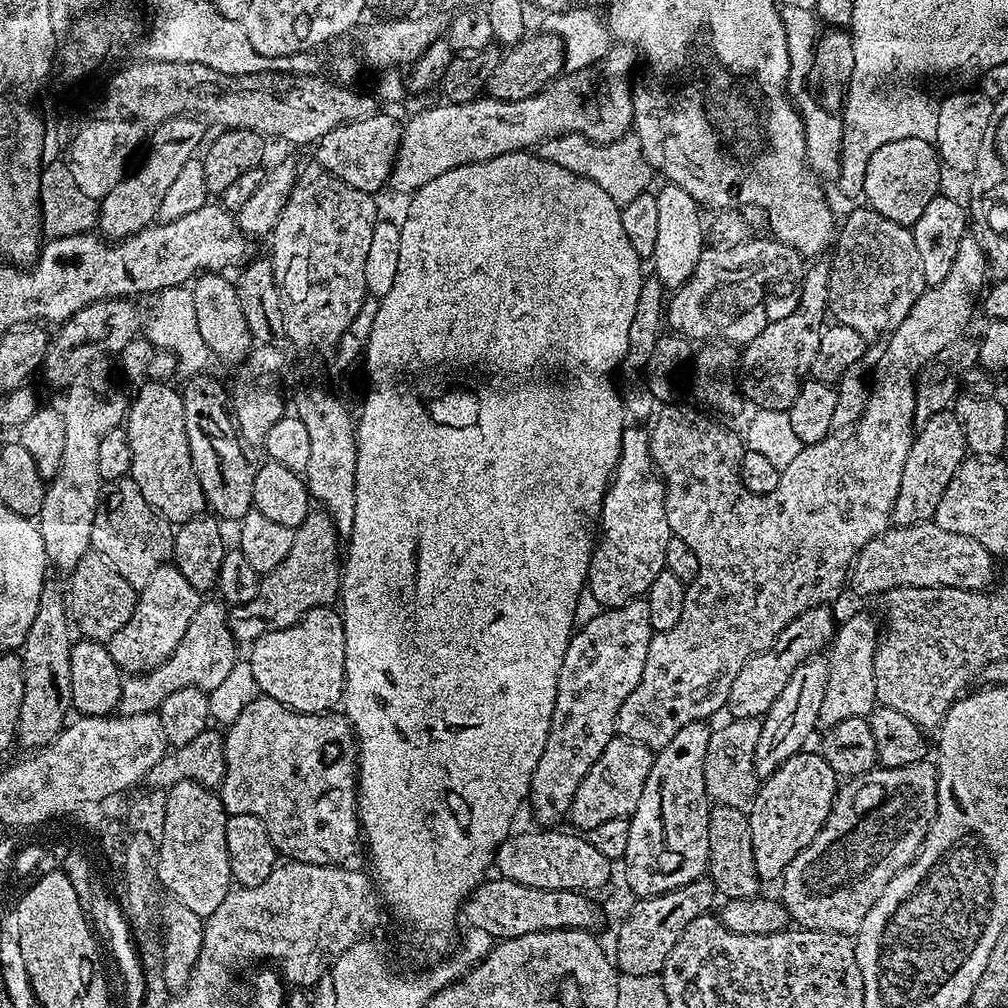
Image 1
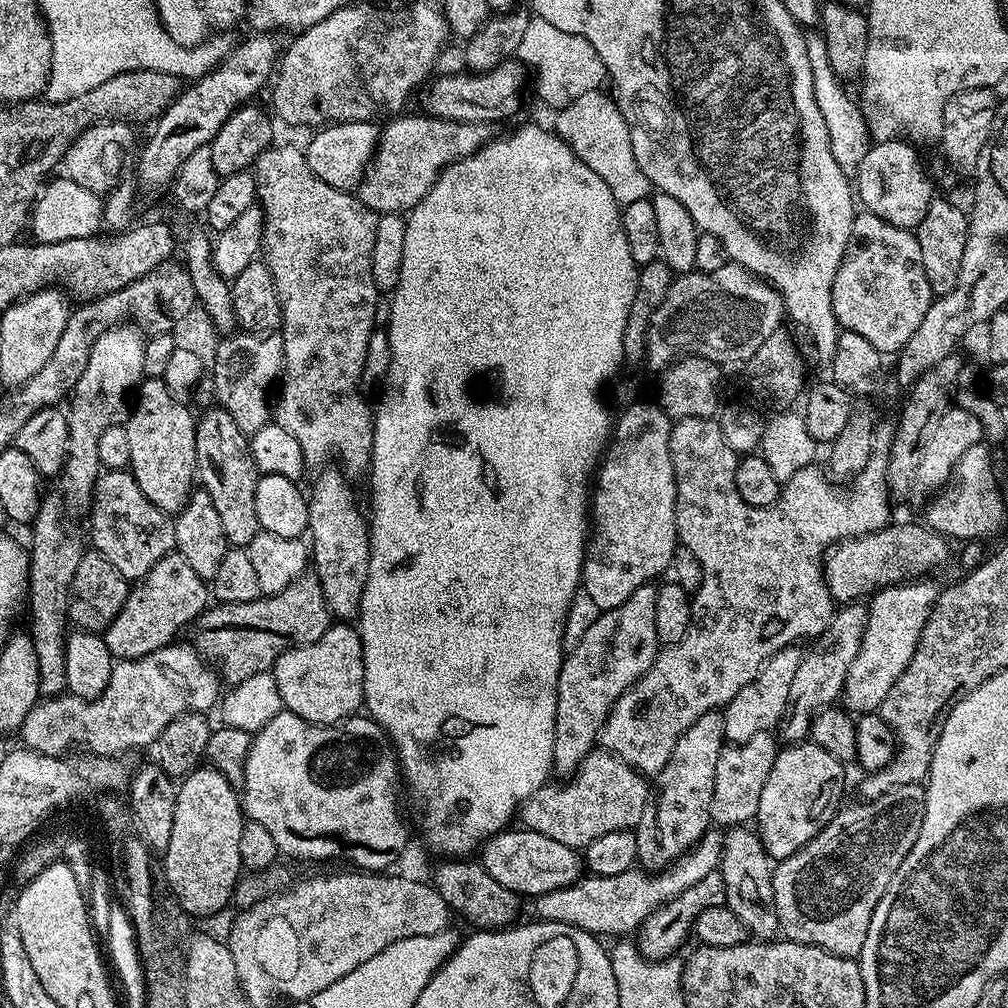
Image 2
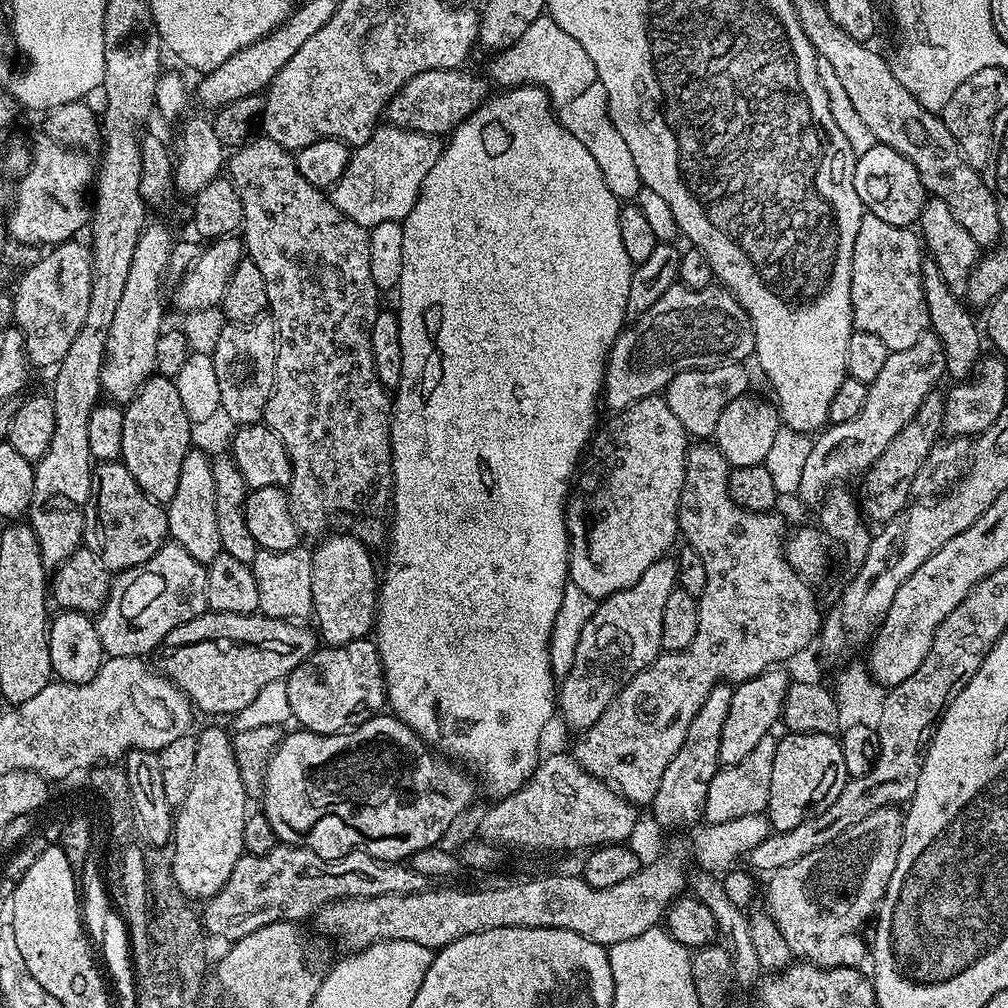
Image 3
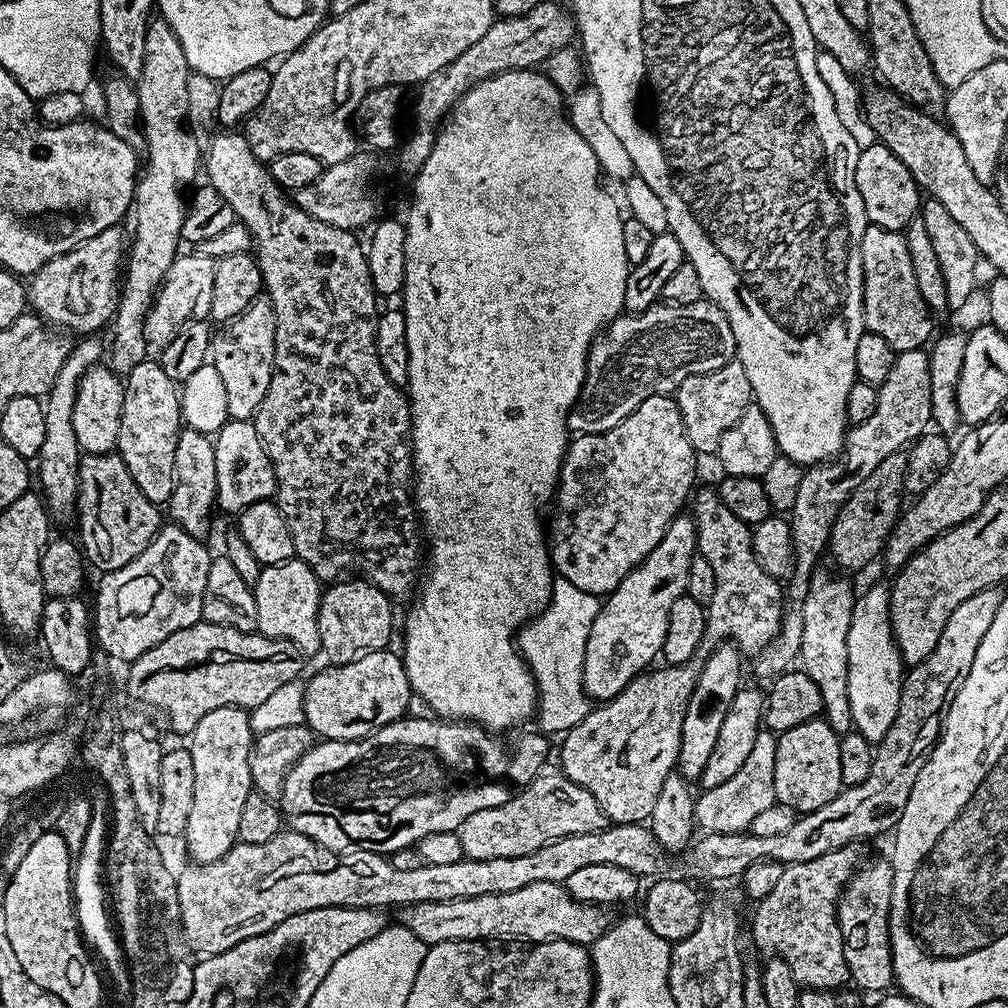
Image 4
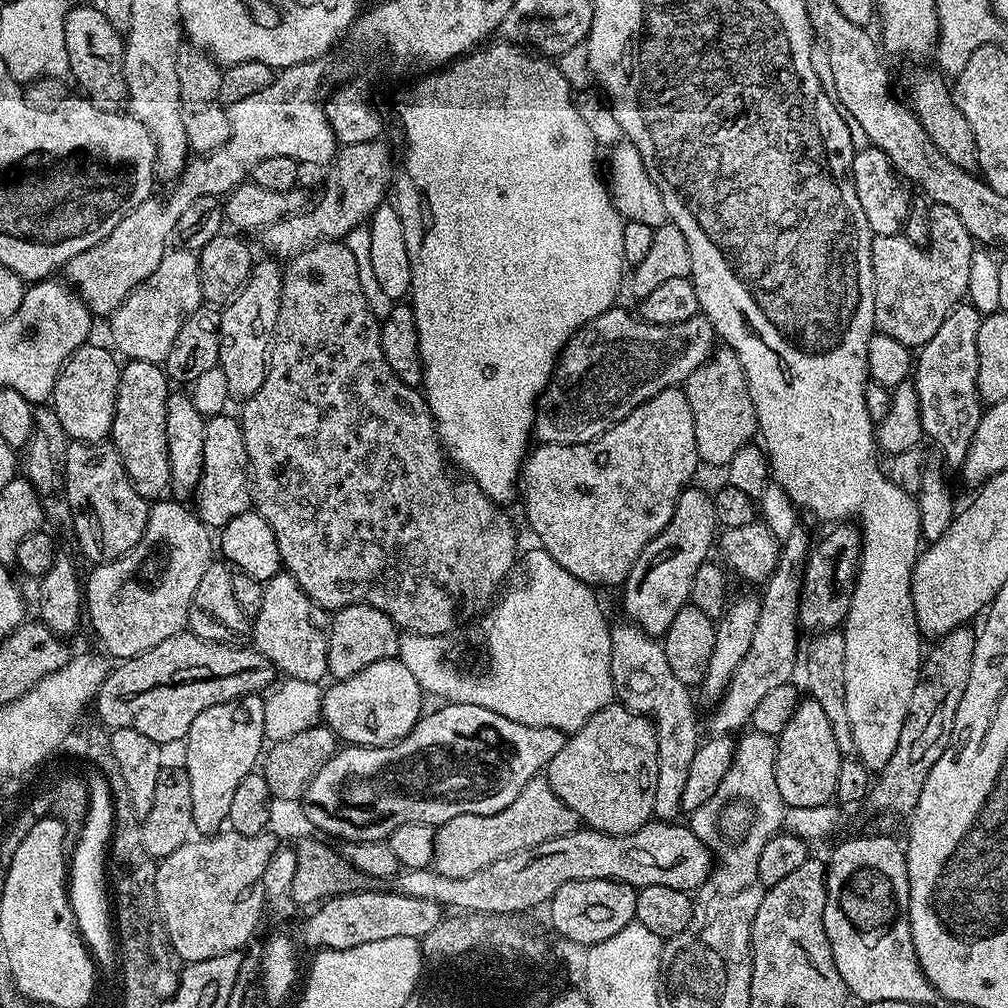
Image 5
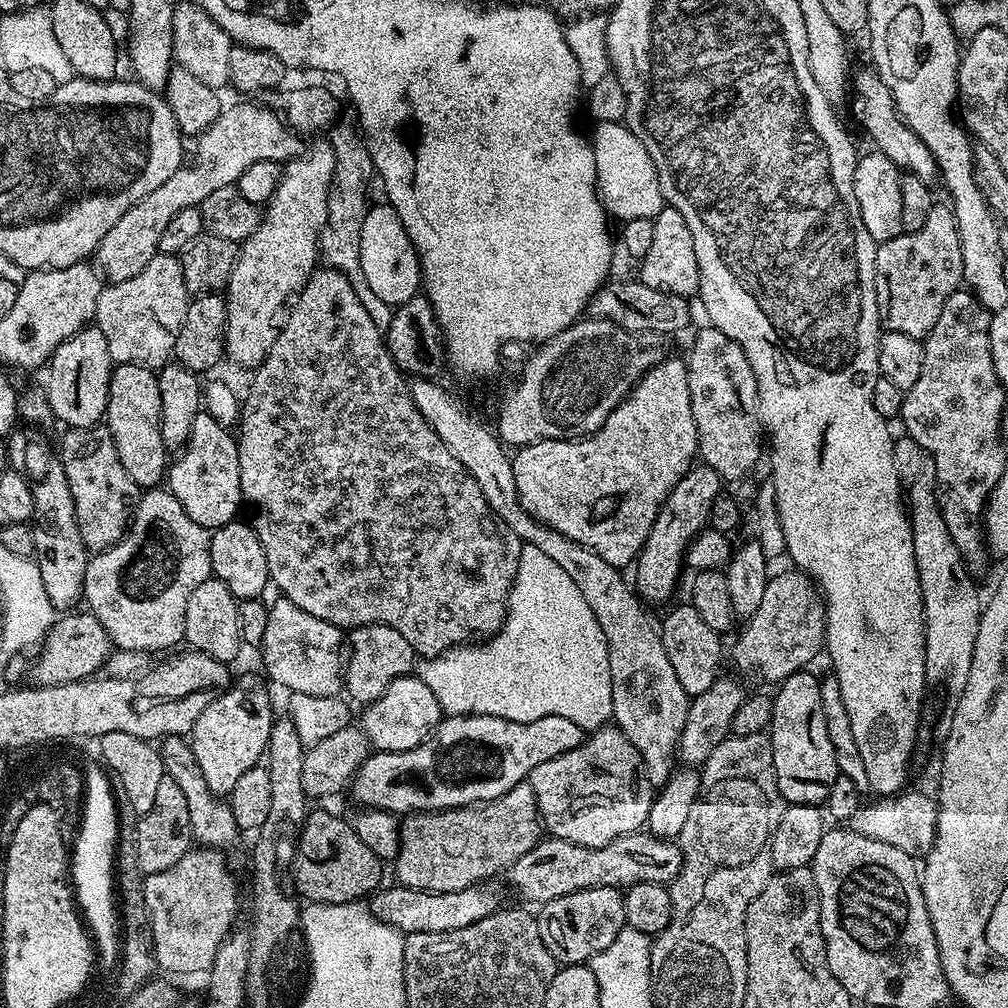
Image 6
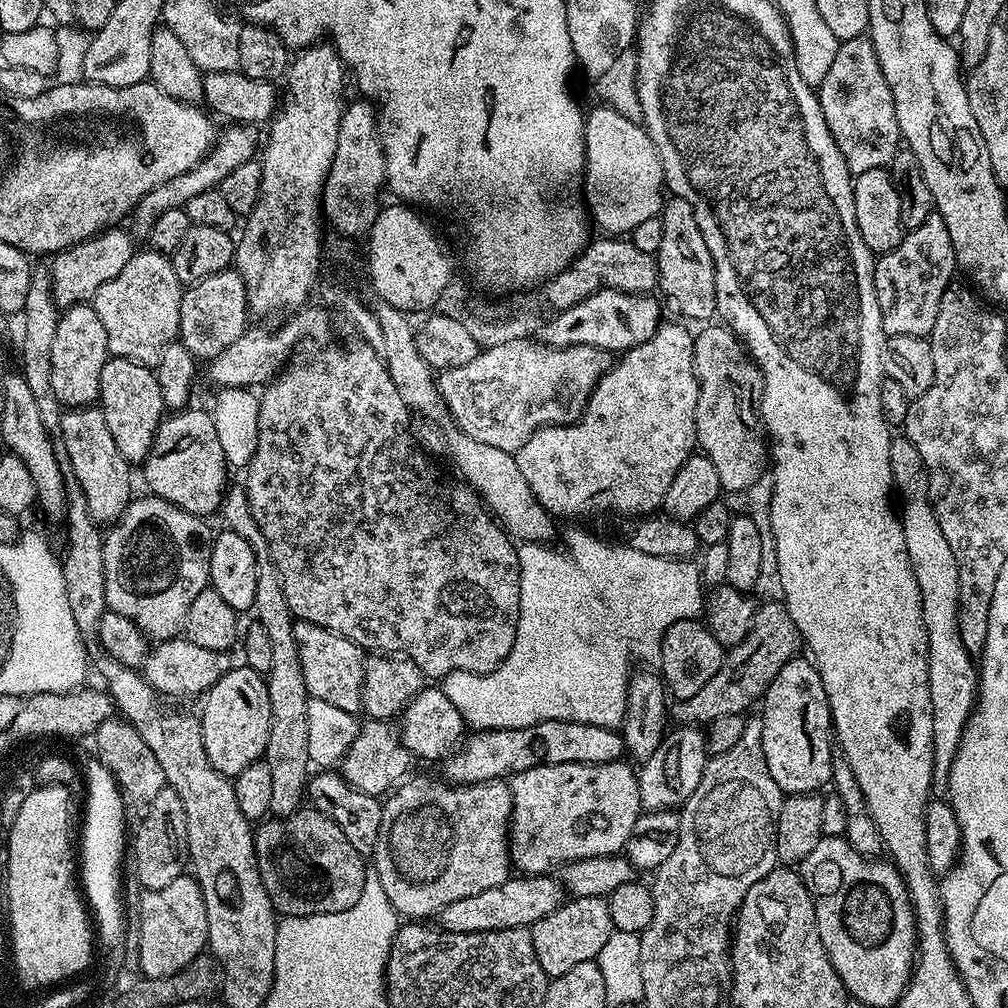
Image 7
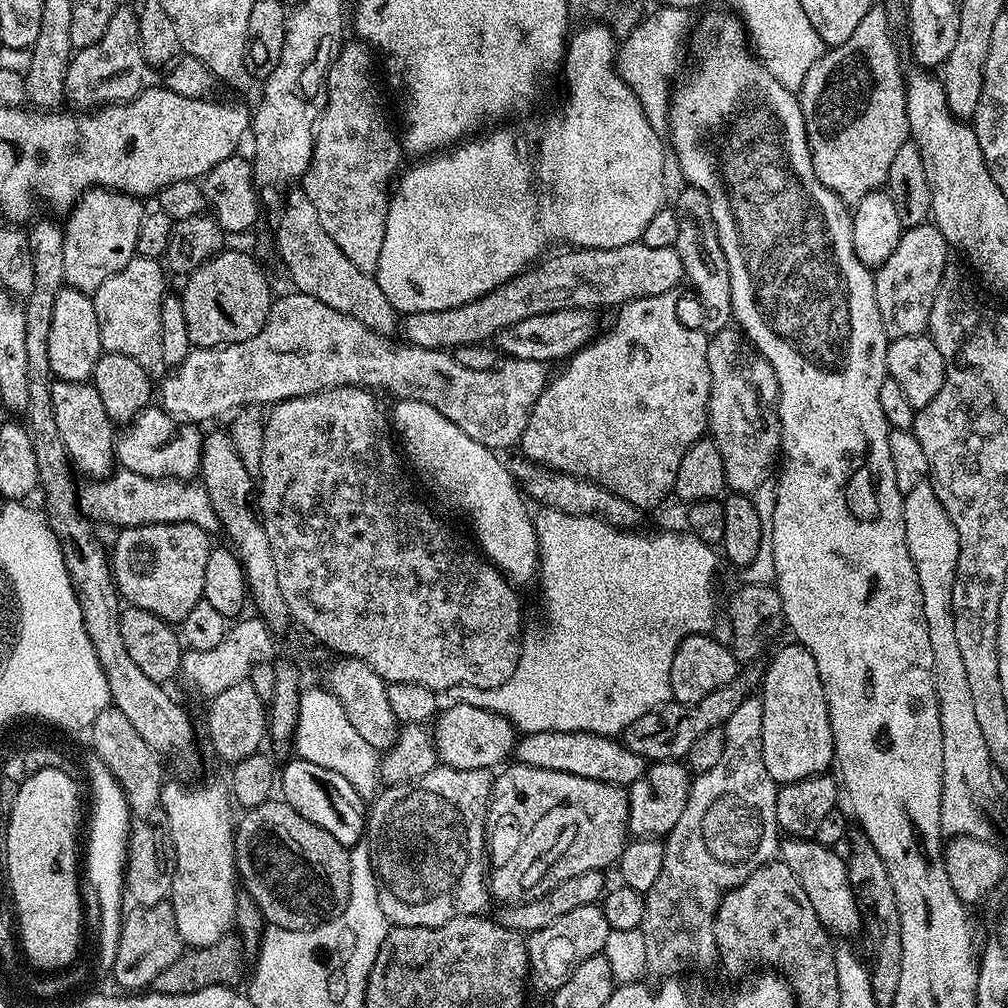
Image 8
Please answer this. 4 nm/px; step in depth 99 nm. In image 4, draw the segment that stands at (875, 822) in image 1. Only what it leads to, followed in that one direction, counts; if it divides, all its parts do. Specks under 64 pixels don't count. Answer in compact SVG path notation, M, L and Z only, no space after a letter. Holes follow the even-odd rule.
M849 846L830 850L818 858L810 858L810 862L787 865L774 890L755 905L752 936L757 946L773 948L776 951L773 953L790 966L797 985L805 989L840 990L849 983L836 905L845 884L852 879L861 863L854 849Z

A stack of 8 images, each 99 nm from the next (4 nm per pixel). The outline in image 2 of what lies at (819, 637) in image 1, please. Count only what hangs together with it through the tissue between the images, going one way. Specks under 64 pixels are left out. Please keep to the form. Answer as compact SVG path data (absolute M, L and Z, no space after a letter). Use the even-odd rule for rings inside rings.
M796 646L783 648L781 652L774 654L761 666L756 679L751 684L742 686L742 690L738 690L734 698L730 698L730 702L722 709L725 741L741 744L754 738L754 734L772 732L784 719L784 711L790 698L790 685L794 683L794 674L800 665L802 652L798 649Z

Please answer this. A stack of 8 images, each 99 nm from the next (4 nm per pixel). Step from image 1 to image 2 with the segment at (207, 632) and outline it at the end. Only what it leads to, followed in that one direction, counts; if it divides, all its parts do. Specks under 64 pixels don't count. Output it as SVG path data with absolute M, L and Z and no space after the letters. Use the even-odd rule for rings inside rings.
M173 642L168 644L165 648L159 648L154 650L154 654L146 654L142 658L137 660L121 660L113 663L112 673L110 674L110 682L106 686L106 690L98 698L93 700L83 700L77 696L71 694L61 694L59 696L50 696L41 699L37 704L32 707L30 714L26 718L24 727L22 729L22 740L23 747L31 748L33 752L39 752L41 756L59 756L63 757L65 754L71 753L72 747L77 744L78 747L82 748L85 753L94 756L107 756L113 757L116 752L126 752L130 748L140 748L140 750L147 749L149 744L154 742L154 738L158 738L158 734L162 734L162 730L166 730L166 726L170 726L170 722L174 722L174 718L184 715L186 712L202 712L205 714L211 713L217 707L218 701L222 696L222 684L218 679L217 673L213 671L211 667L206 663L205 659L199 654L195 647L191 643L180 644L181 642Z

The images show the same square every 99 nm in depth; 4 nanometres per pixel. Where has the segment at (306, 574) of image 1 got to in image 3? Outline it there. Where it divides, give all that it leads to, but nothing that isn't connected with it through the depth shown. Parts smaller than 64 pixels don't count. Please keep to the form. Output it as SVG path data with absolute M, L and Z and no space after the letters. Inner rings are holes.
M206 610L202 614L198 614L198 618L190 618L190 622L182 622L182 626L174 626L174 630L170 630L170 634L166 634L164 644L173 650L202 642L216 644L223 642L228 646L249 644L256 647L275 647L280 643L288 643L295 647L301 657L308 658L317 649L318 636L311 627L308 629L303 628L304 626L303 623L295 620L270 618L261 611L250 614L226 614L225 612Z

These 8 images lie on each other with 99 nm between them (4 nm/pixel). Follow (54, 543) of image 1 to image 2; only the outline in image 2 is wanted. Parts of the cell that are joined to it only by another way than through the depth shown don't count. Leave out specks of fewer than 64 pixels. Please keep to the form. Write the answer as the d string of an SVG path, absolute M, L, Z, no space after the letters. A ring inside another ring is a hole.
M128 322L117 324L103 332L94 342L90 358L86 362L86 370L78 386L72 391L72 408L68 412L68 460L62 473L62 492L73 505L87 505L91 501L96 480L100 477L102 469L98 458L98 438L102 438L103 431L110 426L124 424L130 415L130 401L138 385L145 379L145 339L145 333Z

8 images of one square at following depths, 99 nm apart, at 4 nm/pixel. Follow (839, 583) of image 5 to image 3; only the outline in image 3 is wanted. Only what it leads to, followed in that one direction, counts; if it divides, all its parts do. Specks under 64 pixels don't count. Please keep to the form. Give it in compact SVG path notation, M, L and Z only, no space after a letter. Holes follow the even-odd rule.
M939 391L931 392L918 408L918 414L894 434L894 442L878 454L878 458L859 481L858 497L863 515L870 521L877 520L877 525L883 526L890 518L894 518L902 509L908 507L912 496L914 474L922 470L928 460L930 450L941 439L944 432L944 396Z

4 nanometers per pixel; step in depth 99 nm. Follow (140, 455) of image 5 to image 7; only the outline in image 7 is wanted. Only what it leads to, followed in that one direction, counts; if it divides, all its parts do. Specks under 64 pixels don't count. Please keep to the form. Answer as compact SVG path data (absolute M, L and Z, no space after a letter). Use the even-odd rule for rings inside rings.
M112 356L106 366L102 366L98 407L106 418L110 435L114 437L114 446L118 446L118 454L122 454L122 458L126 458L130 466L143 465L150 454L154 434L166 415L162 390L158 386L155 371L147 364Z

